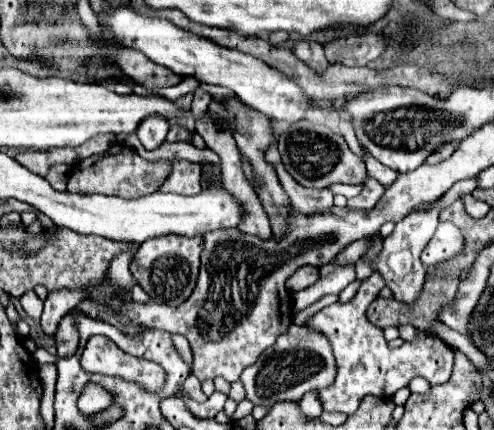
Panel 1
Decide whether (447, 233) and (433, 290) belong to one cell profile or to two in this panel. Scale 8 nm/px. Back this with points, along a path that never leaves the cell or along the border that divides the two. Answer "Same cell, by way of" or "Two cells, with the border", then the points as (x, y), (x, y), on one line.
Two cells, with the border (427, 269), (433, 267), (433, 265), (438, 264), (438, 262), (449, 260), (450, 258), (460, 255)

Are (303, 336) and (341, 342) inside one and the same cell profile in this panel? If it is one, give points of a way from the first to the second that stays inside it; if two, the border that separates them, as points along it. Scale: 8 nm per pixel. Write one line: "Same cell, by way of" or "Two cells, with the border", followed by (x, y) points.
Two cells, with the border (307, 324), (310, 328), (323, 332), (324, 336), (328, 337), (337, 364), (335, 382), (329, 388), (319, 389), (318, 392)

